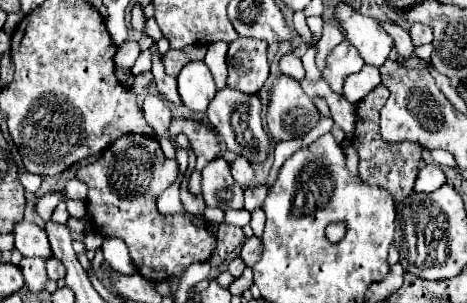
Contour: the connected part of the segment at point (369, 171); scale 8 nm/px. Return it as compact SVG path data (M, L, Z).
M380 84L366 98L360 100L360 104L356 108L356 132L352 138L352 146L356 148L358 158L360 158L358 172L360 172L362 182L366 182L370 186L382 186L384 190L390 192L394 202L400 204L414 190L414 182L416 182L416 176L418 176L418 170L422 164L422 156L420 156L422 152L420 152L418 144L412 144L412 142L388 144L378 134L380 110L386 104L386 98L388 98L388 90L384 84Z

